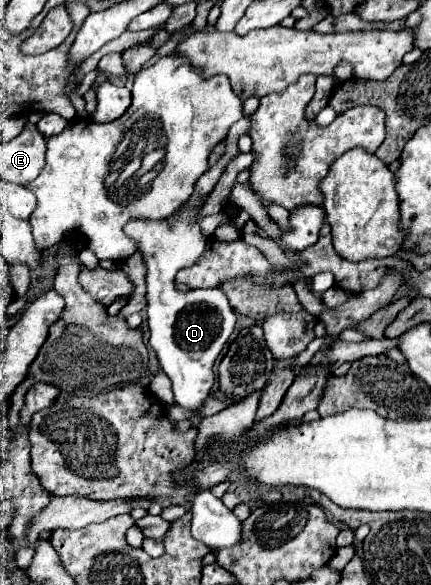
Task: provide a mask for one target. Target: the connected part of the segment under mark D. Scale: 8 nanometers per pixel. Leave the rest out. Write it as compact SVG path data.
M183 206L181 210L177 210L171 218L165 218L161 222L149 222L149 220L133 220L125 226L127 236L135 238L141 244L141 252L147 264L147 314L149 314L149 344L153 346L153 350L159 356L159 362L165 370L165 374L169 376L171 384L173 384L173 394L175 394L175 404L187 408L187 410L197 410L205 398L209 396L209 390L215 382L215 374L213 374L213 362L217 360L221 348L225 346L225 342L229 340L229 336L235 330L235 312L229 306L227 296L219 290L187 290L181 292L175 288L175 274L185 268L191 266L193 262L197 262L197 258L201 256L201 252L205 250L205 236L199 230L199 222L193 222L195 218L199 218L199 208L187 208Z

